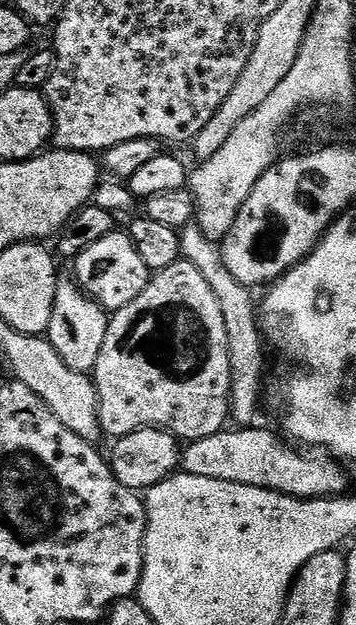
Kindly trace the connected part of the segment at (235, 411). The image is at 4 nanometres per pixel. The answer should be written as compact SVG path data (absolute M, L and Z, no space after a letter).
M195 225L185 226L181 230L180 249L183 260L197 267L206 283L210 284L222 309L222 317L226 324L228 350L230 351L230 391L229 414L231 420L239 428L251 428L257 421L258 397L260 395L260 381L264 359L262 347L264 339L260 328L255 302L249 295L251 293L245 286L238 283L226 270L226 265L221 259L217 244L212 243L202 235Z

